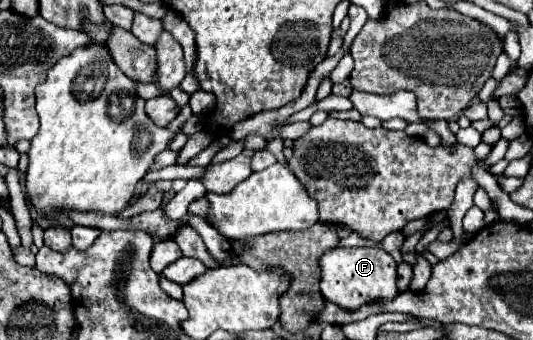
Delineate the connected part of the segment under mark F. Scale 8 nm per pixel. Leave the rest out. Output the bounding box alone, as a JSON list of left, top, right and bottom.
[320,247,400,313]

